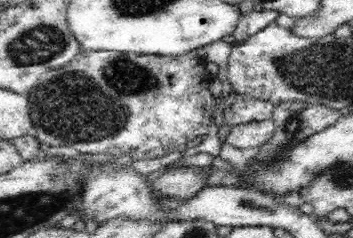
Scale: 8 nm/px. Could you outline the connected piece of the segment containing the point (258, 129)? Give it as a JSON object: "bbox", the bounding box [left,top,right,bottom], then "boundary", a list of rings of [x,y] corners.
{"bbox":[225,118,276,152],"boundary":[[[271,118],[261,122],[249,122],[230,127],[225,142],[245,152],[261,147],[262,144],[272,138],[276,124]]]}

